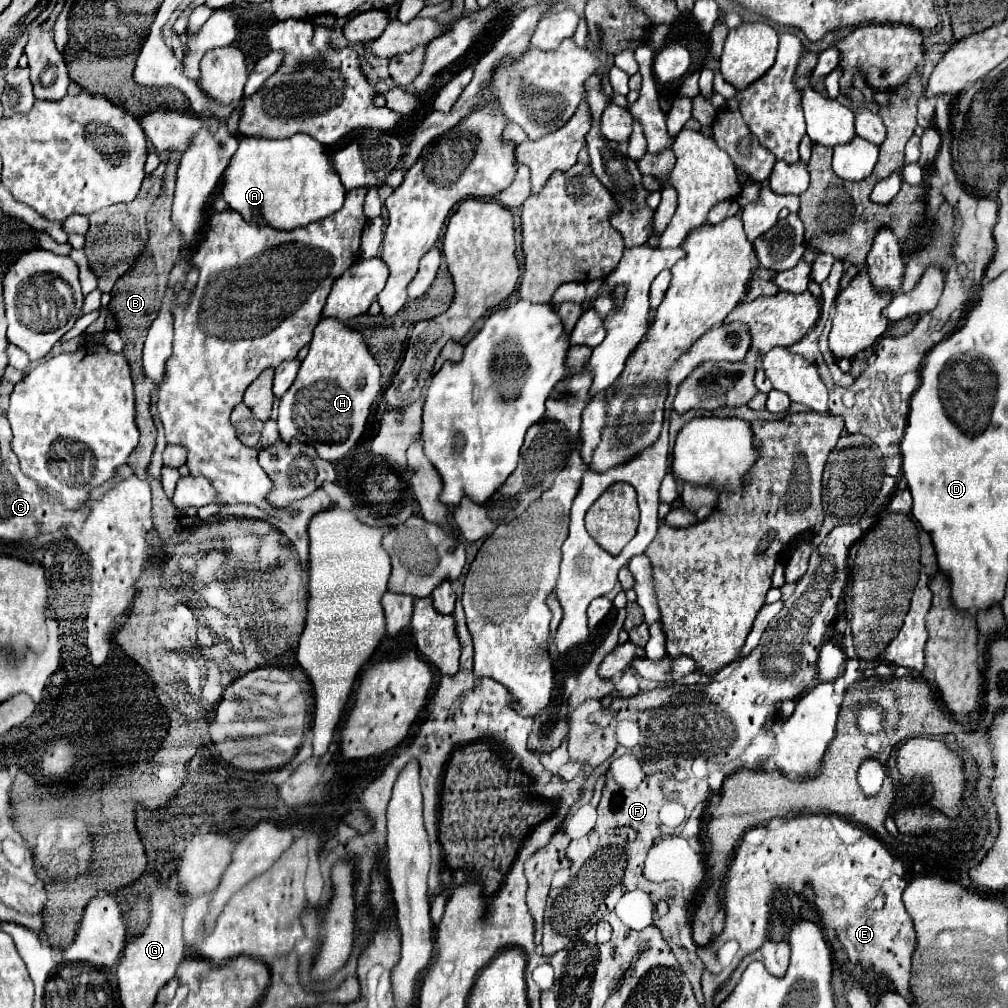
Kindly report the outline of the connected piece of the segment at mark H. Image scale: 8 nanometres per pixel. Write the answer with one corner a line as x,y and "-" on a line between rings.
322,319
314,329
308,355
300,365
296,381
280,399
280,439
298,439
314,445
318,455
328,461
342,459
362,437
370,407
380,393
380,367
372,357
362,333
346,327
340,321

